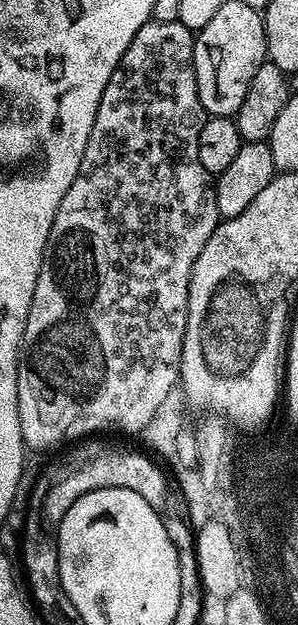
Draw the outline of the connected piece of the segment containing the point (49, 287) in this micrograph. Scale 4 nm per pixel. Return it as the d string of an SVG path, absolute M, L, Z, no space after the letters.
M152 19L141 28L137 37L133 37L133 45L125 49L125 57L121 57L119 68L113 77L109 77L105 93L101 93L101 105L97 105L97 121L93 121L93 133L89 133L89 145L85 145L81 169L73 185L69 185L69 193L65 193L61 209L57 209L47 248L43 250L43 264L37 277L37 289L33 289L31 312L25 325L17 373L21 433L24 444L30 450L31 447L35 451L47 451L50 447L62 448L103 433L99 431L124 431L127 435L138 436L153 421L154 414L168 402L167 394L177 387L183 330L189 309L189 277L197 257L201 257L201 249L205 249L205 241L213 237L221 222L215 196L215 179L197 157L197 137L203 128L204 118L205 112L195 80L195 35L179 21Z

